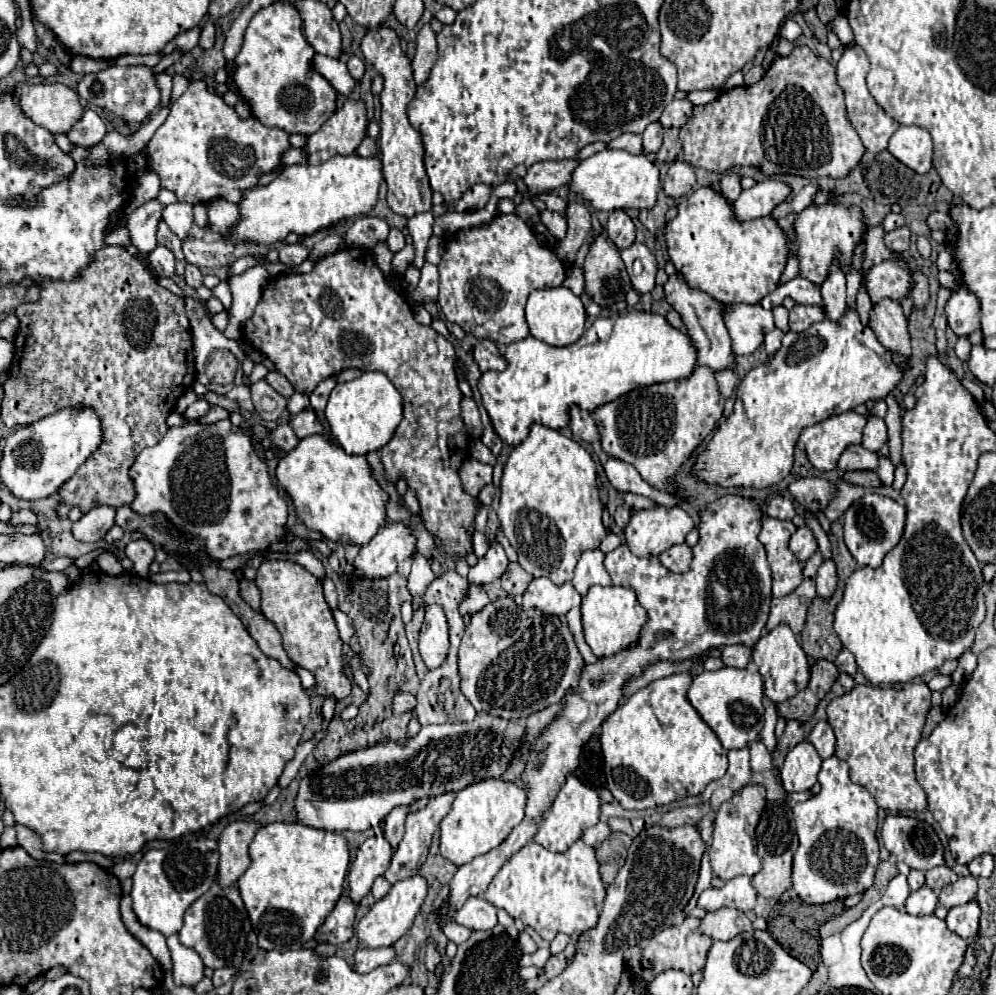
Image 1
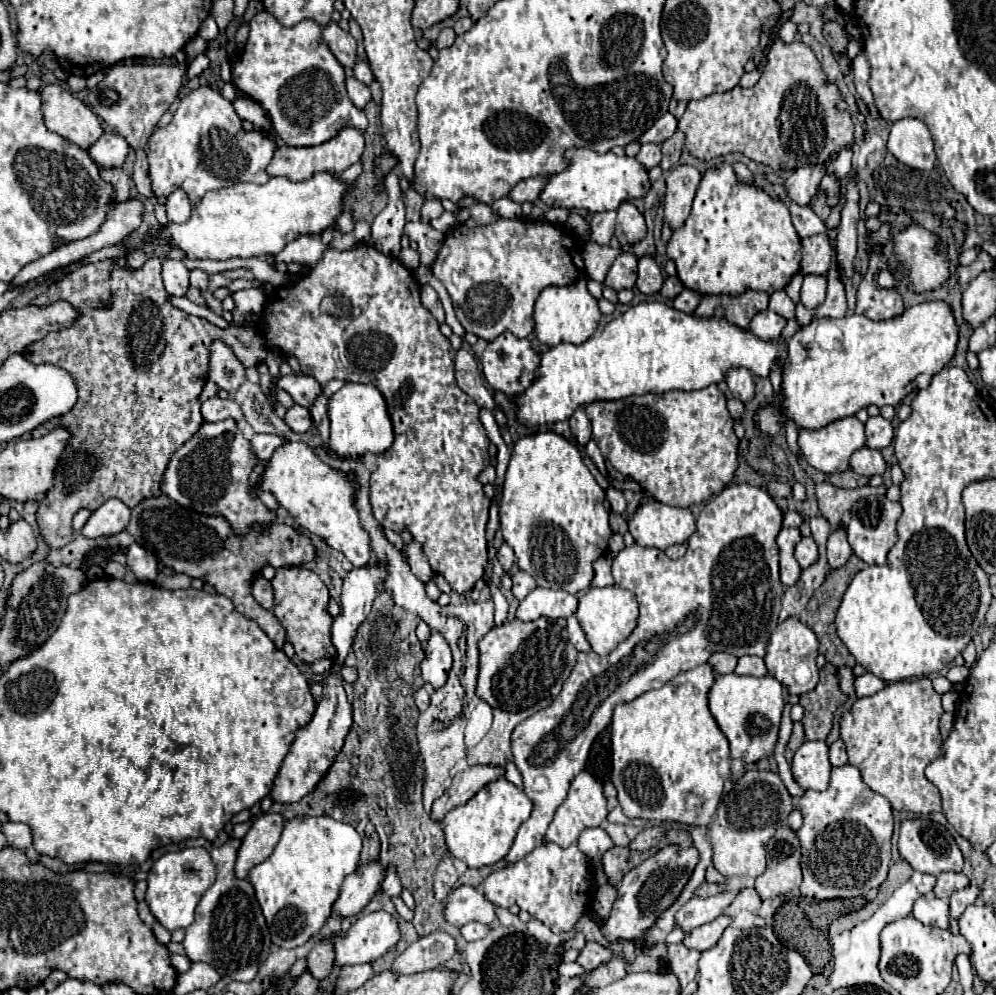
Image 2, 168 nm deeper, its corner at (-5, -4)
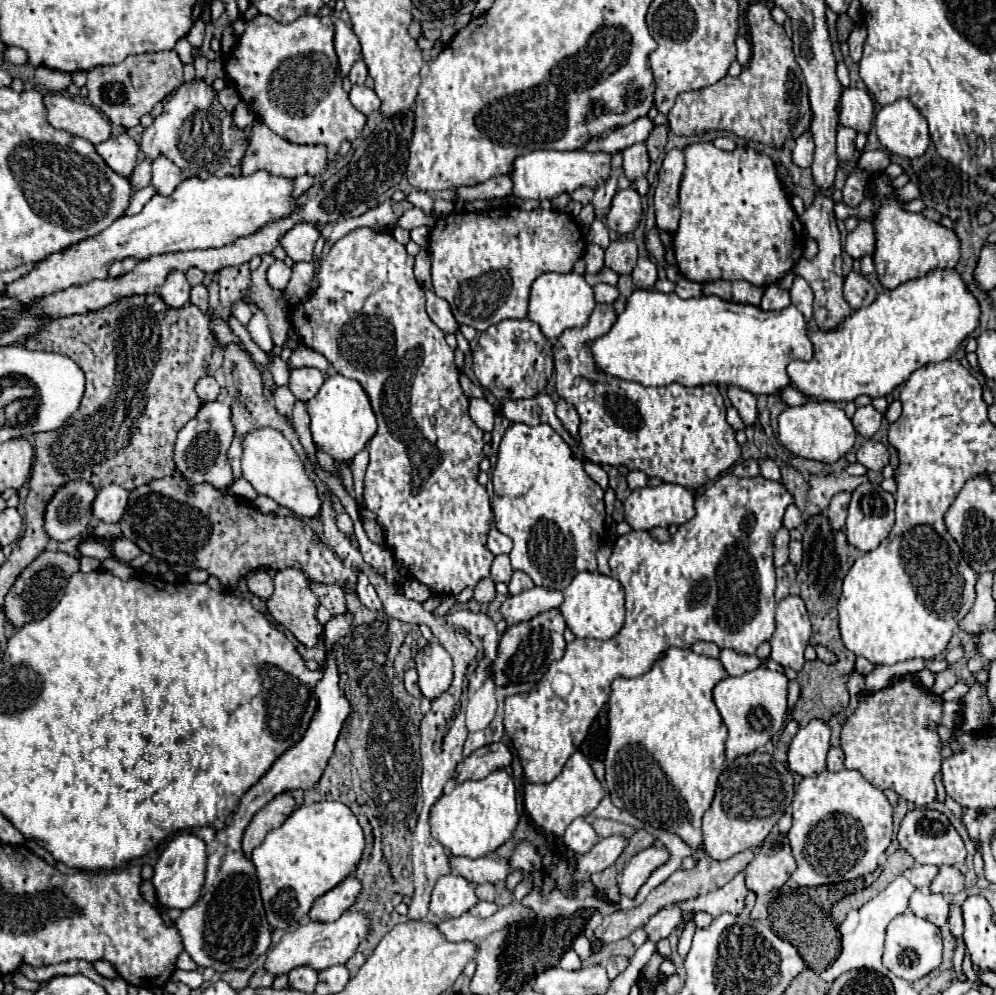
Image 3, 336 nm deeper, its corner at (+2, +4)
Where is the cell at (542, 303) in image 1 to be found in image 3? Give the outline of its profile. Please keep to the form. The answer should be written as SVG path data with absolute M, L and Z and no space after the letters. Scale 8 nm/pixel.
M541 274L531 286L529 298L529 318L541 326L541 332L553 340L567 328L583 328L595 308L593 288L585 282L581 274Z

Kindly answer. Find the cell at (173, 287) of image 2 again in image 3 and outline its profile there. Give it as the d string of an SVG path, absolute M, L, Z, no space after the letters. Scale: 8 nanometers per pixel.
M171 272L171 276L167 276L163 288L159 288L159 296L171 308L183 308L183 306L191 304L189 292L191 292L191 286L183 272Z

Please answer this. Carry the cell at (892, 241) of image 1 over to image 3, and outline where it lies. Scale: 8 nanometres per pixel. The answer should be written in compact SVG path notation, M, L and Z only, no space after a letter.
M851 272L847 274L843 284L843 296L849 302L849 306L857 310L857 308L869 306L877 298L877 292L859 272Z

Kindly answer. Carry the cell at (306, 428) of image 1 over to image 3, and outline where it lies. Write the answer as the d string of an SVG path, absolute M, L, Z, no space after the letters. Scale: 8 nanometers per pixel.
M281 386L281 388L275 388L273 398L275 398L277 412L283 414L283 416L291 416L291 410L293 410L293 404L295 404L293 392L287 386Z

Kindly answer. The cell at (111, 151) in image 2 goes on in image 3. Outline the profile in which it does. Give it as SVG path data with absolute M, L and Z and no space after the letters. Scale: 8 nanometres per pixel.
M117 134L115 138L111 136L111 140L97 144L95 150L101 154L101 158L107 162L111 170L115 170L119 176L131 178L137 166L137 152L139 152L139 146L131 136L127 134Z

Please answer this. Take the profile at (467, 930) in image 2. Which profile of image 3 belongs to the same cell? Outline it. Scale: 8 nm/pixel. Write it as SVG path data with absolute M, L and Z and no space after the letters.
M479 900L469 912L473 914L473 916L479 916L479 918L487 918L487 916L491 916L491 914L495 914L499 910L499 906L495 904L495 902L487 902L487 900Z

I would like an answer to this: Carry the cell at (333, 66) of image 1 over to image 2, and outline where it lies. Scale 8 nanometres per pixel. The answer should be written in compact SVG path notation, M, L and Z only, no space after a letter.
M354 76L346 78L346 90L348 90L348 96L350 100L358 106L358 108L364 108L368 104L368 100L372 98L370 96L370 90L366 84L362 84L360 80L356 80Z

